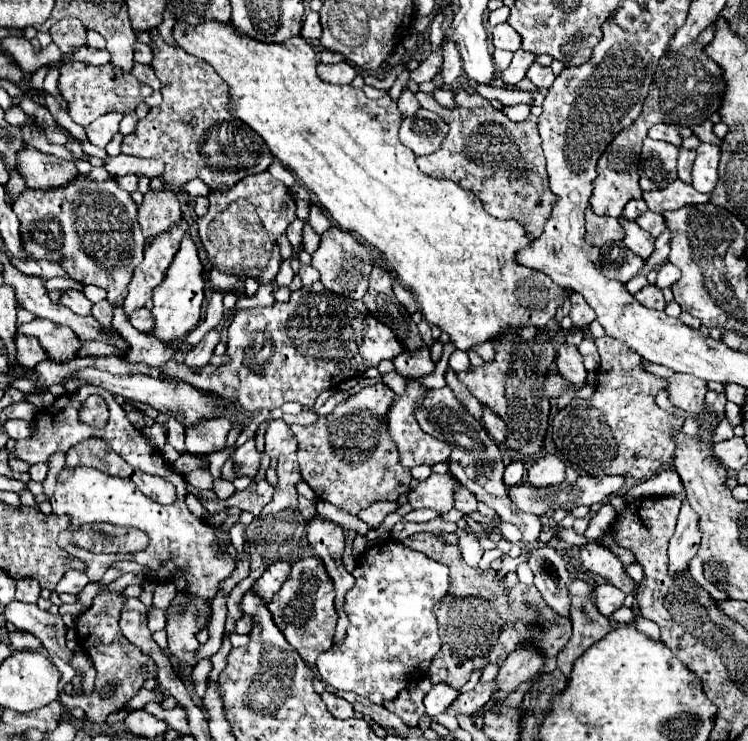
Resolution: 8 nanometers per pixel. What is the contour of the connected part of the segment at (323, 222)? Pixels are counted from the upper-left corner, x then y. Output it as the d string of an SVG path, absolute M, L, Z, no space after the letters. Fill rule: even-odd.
M311 205L311 213L309 213L309 221L307 223L313 227L313 231L317 235L323 235L331 227L331 221L327 219L327 215L317 205Z

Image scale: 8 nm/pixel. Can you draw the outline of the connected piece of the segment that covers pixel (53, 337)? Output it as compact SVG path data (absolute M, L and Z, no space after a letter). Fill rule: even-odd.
M37 317L31 323L19 325L17 331L23 335L39 337L41 347L49 353L49 357L53 361L69 361L77 355L75 349L79 349L79 339L65 325L57 325L57 323L51 323L47 319Z

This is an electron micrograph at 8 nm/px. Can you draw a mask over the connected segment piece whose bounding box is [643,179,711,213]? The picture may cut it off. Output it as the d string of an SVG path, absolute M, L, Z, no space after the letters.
M677 179L671 185L667 185L665 189L643 193L643 199L647 201L649 211L663 213L667 209L679 209L683 205L707 203L711 199L711 193L701 193L701 191L693 189L693 185Z

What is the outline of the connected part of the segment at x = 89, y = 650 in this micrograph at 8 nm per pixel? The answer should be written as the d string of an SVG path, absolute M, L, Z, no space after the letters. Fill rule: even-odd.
M101 591L95 599L93 605L77 617L77 633L83 643L85 653L91 657L95 669L97 669L97 681L95 681L95 691L91 695L85 693L75 693L71 697L63 697L61 705L63 707L81 707L91 723L103 723L109 713L123 709L125 703L139 691L145 679L155 677L155 663L151 657L143 655L135 645L131 645L119 631L119 613L121 613L121 603L123 595L121 593L111 593L111 591ZM99 683L115 683L115 689L109 697L99 697Z

